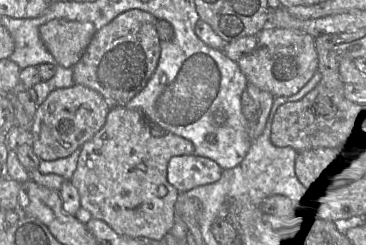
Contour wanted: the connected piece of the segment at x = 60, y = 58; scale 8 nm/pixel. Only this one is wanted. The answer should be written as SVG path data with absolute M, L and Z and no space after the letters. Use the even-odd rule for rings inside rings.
M53 19L39 27L40 38L57 63L74 67L97 30L91 22Z

